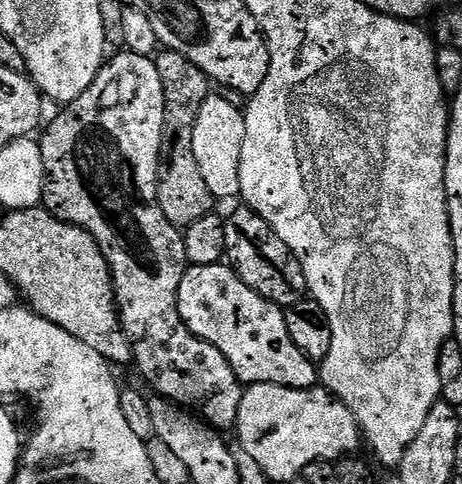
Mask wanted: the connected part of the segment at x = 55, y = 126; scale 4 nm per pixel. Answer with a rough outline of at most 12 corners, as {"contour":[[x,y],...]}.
{"contour":[[110,55],[39,140],[43,206],[90,232],[133,364],[212,428],[241,379],[181,321],[157,204],[156,59]]}

